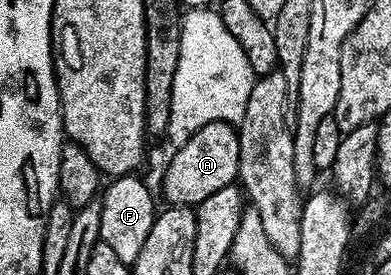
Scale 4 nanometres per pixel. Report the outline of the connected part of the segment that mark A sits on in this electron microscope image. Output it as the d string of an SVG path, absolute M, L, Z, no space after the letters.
M231 123L204 124L204 128L200 128L192 140L188 140L188 144L177 147L173 153L162 174L162 194L169 205L196 208L208 200L212 192L235 185L240 164L240 140L237 129Z

